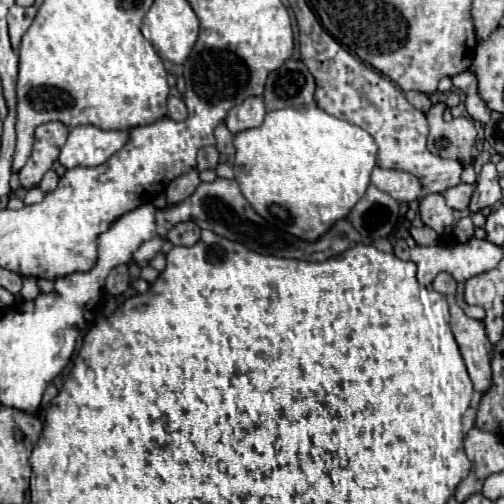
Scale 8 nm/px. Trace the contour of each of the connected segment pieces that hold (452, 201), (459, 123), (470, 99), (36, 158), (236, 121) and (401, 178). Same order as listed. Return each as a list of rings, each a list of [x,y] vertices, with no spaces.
[[[457,184],[449,190],[443,192],[445,196],[445,202],[453,208],[453,210],[465,210],[469,206],[469,200],[471,200],[471,194],[473,194],[473,184]]]
[[[435,108],[427,114],[429,118],[429,138],[427,138],[427,150],[443,156],[459,160],[461,164],[471,164],[471,154],[477,138],[477,130],[473,126],[471,118],[453,118],[451,122],[445,122]]]
[[[467,94],[467,98],[465,98],[465,108],[467,108],[467,114],[469,114],[473,120],[481,122],[481,124],[487,124],[489,118],[491,118],[489,108],[485,106],[485,102],[483,102],[483,98],[481,98],[479,94]]]
[[[47,122],[35,130],[35,146],[27,164],[19,172],[19,182],[23,188],[35,188],[43,174],[53,166],[59,156],[59,148],[67,140],[67,126],[61,122]]]
[[[251,96],[247,98],[243,104],[239,106],[233,106],[227,114],[227,128],[237,134],[237,132],[243,132],[243,130],[249,130],[249,128],[257,128],[263,124],[263,118],[265,118],[265,108],[263,108],[263,98],[259,96]]]
[[[375,166],[371,174],[371,184],[375,184],[379,190],[387,192],[399,202],[413,202],[419,200],[423,194],[423,186],[413,174],[399,170],[383,170],[379,166]]]

